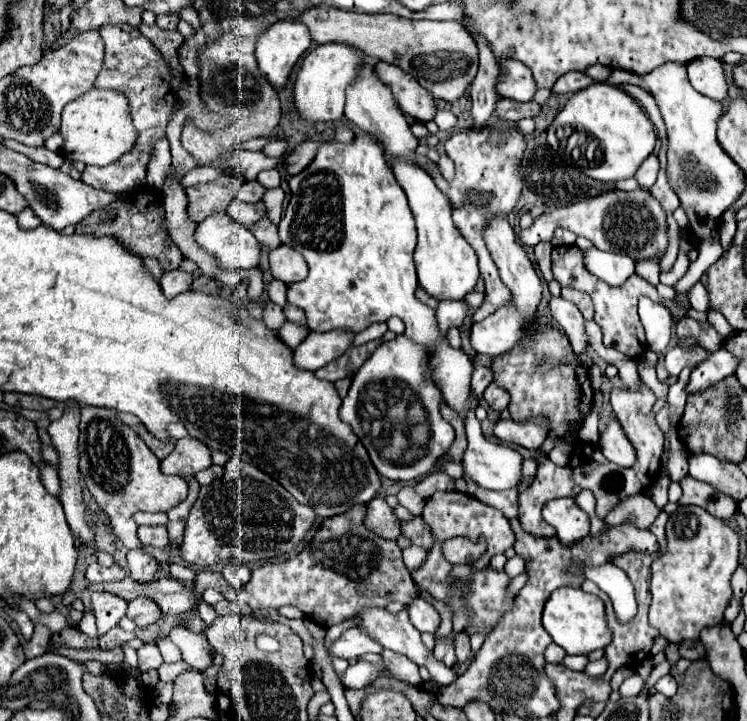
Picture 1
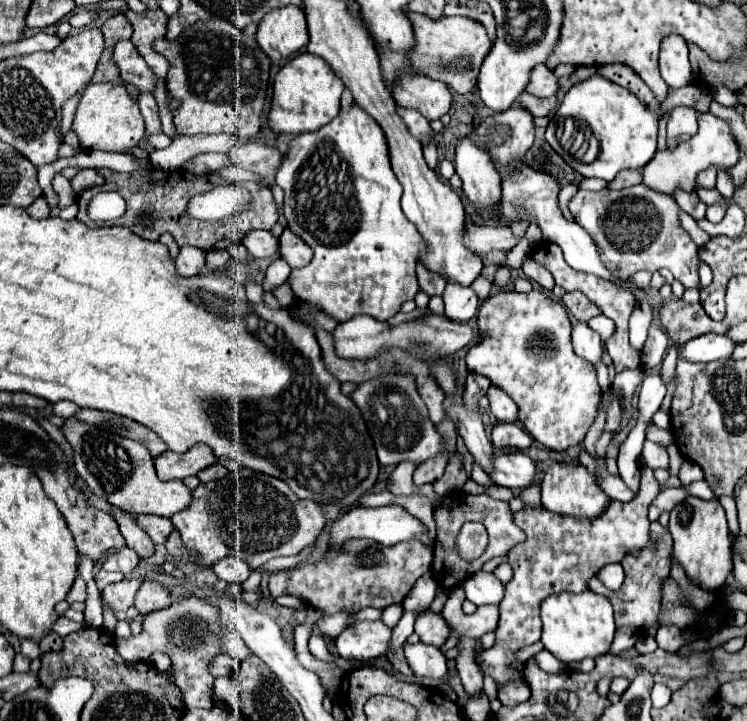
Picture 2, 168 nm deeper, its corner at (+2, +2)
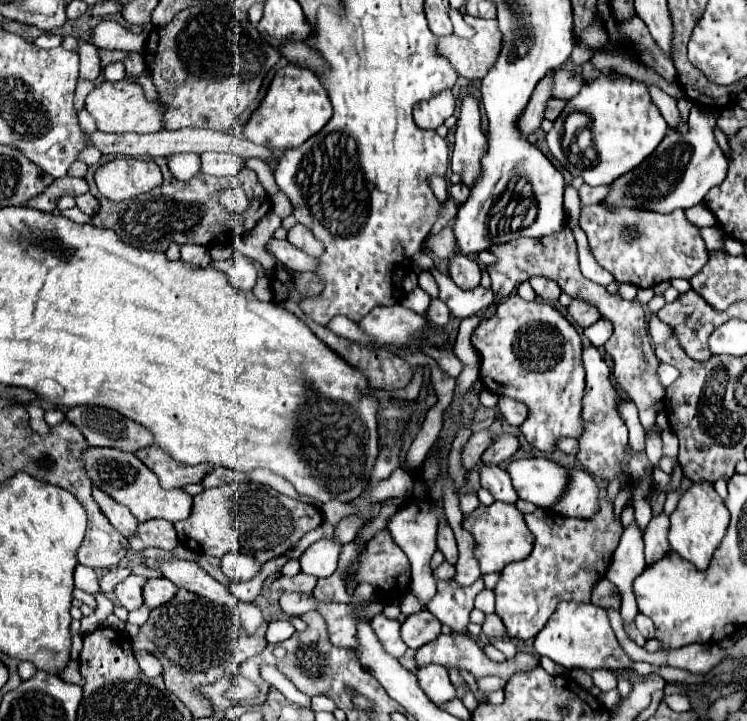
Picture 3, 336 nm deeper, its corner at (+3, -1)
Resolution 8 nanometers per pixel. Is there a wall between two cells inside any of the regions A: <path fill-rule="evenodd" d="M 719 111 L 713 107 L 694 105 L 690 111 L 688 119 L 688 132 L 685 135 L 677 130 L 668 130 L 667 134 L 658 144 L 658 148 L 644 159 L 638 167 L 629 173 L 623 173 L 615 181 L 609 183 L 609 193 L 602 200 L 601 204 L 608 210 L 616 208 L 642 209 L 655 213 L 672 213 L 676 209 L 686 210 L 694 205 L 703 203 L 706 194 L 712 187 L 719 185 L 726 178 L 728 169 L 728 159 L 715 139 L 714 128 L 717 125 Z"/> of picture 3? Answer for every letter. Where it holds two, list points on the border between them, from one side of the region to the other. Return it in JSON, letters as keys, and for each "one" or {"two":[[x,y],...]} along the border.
{"A":"one"}

